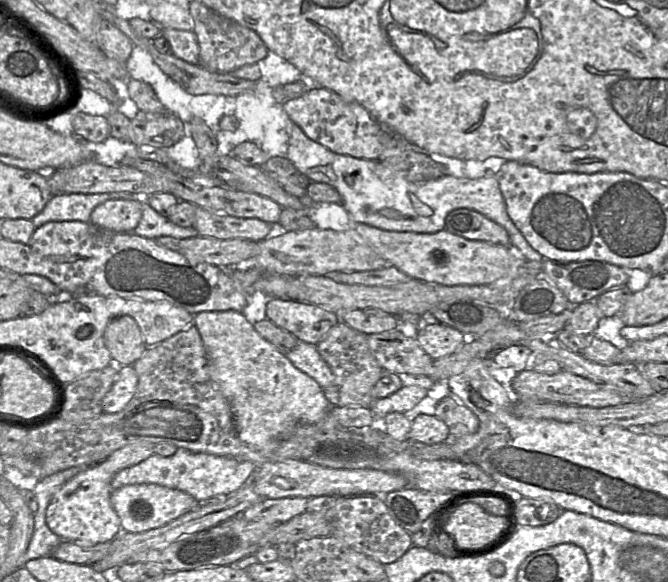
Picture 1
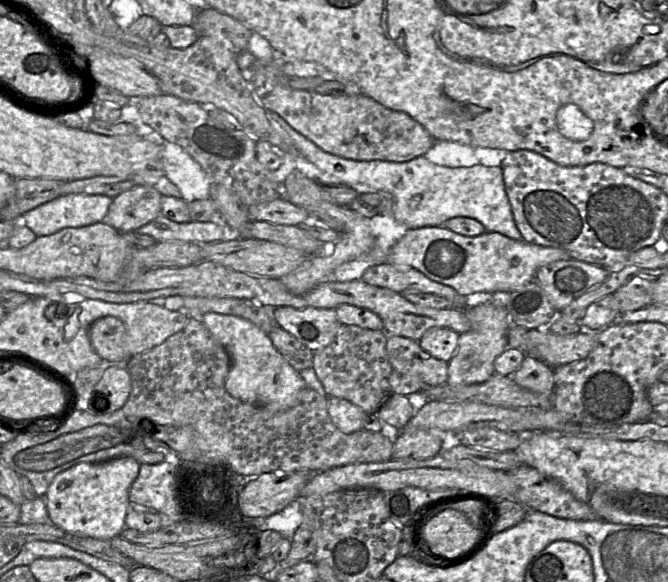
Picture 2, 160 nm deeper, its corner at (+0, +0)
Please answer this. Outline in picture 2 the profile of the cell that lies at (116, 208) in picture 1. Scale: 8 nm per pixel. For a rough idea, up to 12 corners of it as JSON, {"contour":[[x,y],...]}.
{"contour":[[137,186],[116,196],[105,222],[137,231],[161,214],[162,195]]}

